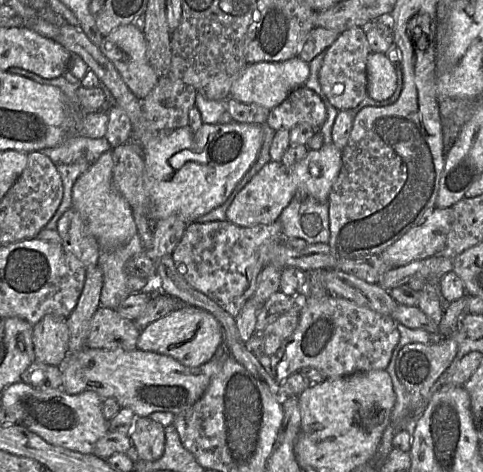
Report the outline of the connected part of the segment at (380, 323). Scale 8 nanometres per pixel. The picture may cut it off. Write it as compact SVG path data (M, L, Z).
M335 295L323 298L306 296L298 325L271 356L271 369L262 365L277 383L305 367L313 367L329 378L343 377L358 372L386 370L394 348L399 342L397 322L391 316Z

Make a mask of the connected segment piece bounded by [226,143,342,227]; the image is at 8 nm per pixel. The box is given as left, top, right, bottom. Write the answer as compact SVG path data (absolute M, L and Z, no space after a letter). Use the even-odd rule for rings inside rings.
M330 143L323 144L318 150L308 149L306 156L293 166L275 161L268 162L237 194L227 209L227 220L241 227L270 224L279 218L297 190L305 191L307 196L318 202L328 202L331 187L341 169L341 156L342 150Z

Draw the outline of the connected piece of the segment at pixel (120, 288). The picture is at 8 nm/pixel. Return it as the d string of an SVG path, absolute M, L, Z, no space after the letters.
M136 234L128 243L115 247L100 247L98 266L103 274L100 292L100 306L116 310L131 294L150 291L154 284L151 280L131 277L125 272L125 263L143 250L140 237Z

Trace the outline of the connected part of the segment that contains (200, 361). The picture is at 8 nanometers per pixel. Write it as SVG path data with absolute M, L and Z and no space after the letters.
M184 304L142 329L137 340L137 348L170 356L187 367L198 367L213 359L222 341L221 326L211 313Z

